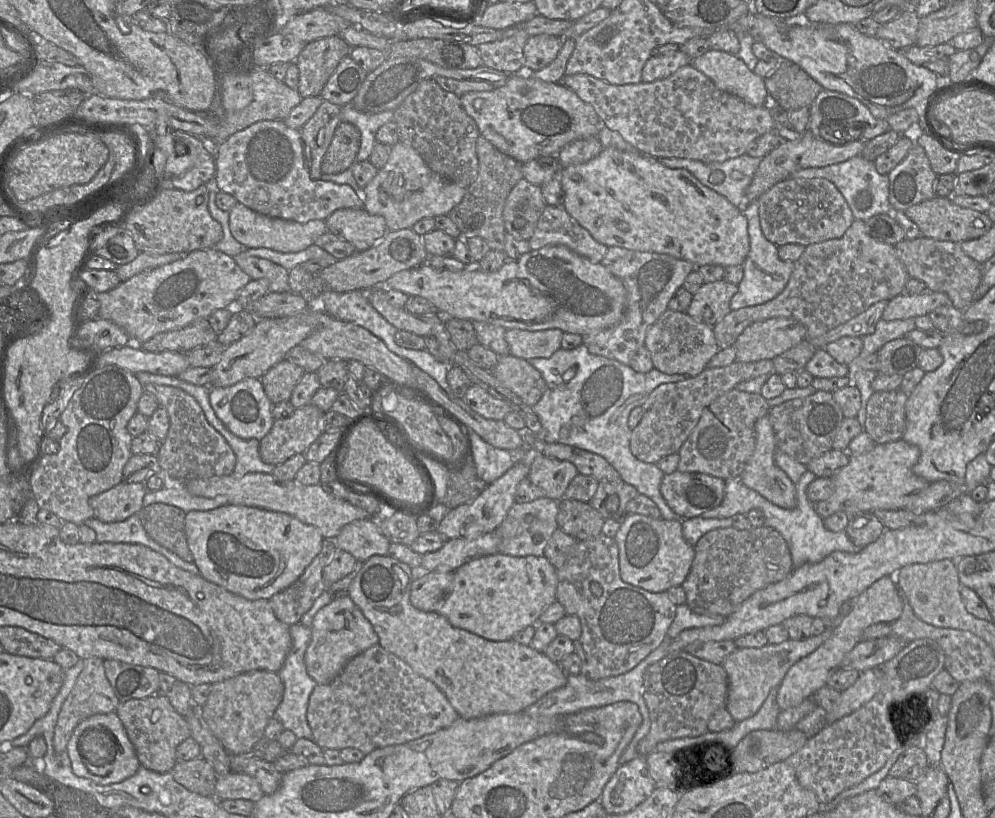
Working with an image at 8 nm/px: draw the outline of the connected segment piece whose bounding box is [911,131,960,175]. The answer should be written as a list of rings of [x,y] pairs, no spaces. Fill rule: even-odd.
[[[918,131],[911,133],[913,133],[914,144],[919,145],[925,151],[931,169],[935,174],[956,173],[960,156],[947,150],[930,136],[920,134]]]

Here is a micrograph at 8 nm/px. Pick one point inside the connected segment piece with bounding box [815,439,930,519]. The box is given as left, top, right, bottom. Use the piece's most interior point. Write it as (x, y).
(882, 478)

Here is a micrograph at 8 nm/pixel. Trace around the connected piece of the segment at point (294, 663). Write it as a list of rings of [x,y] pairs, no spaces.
[[[301,622],[290,625],[289,630],[292,647],[282,668],[278,671],[285,688],[282,702],[275,711],[275,717],[281,721],[285,729],[292,731],[297,738],[313,740],[306,713],[309,697],[318,683],[309,676],[305,665],[305,652],[311,641],[312,630]]]

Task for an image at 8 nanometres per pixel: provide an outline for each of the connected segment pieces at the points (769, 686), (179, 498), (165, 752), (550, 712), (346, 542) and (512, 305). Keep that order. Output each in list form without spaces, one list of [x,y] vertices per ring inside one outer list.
[[[832,627],[804,640],[788,639],[780,644],[770,644],[761,648],[737,648],[722,663],[728,676],[728,694],[726,709],[736,722],[755,715],[767,696],[777,689],[791,666],[808,656],[821,646],[832,634]]]
[[[169,483],[156,491],[147,491],[143,498],[143,505],[153,503],[165,503],[189,511],[208,511],[229,504],[224,496],[205,498],[192,495],[186,488],[185,483]]]
[[[158,693],[143,699],[132,699],[119,704],[116,715],[121,720],[142,767],[158,773],[171,772],[178,745],[191,737],[186,719],[172,707],[167,697]]]
[[[666,637],[665,640],[661,643],[661,645],[657,649],[652,651],[632,670],[624,674],[607,677],[599,680],[590,680],[582,674],[567,675],[567,682],[563,687],[547,693],[538,701],[536,701],[534,704],[529,706],[525,710],[525,712],[532,717],[567,716],[570,714],[575,714],[581,710],[602,707],[621,701],[629,701],[635,703],[638,706],[639,712],[641,713],[642,723],[637,729],[628,749],[621,757],[621,763],[626,763],[638,755],[636,748],[639,742],[649,733],[651,727],[649,710],[644,700],[645,670],[647,669],[647,667],[661,660],[662,658],[668,656],[672,652],[671,650],[672,639],[673,638]]]
[[[374,518],[346,524],[335,538],[338,549],[349,552],[358,562],[373,555],[388,555],[390,541],[382,534]]]
[[[547,245],[537,250],[530,250],[521,255],[516,260],[510,260],[495,272],[486,273],[475,267],[467,267],[462,271],[437,270],[428,264],[420,264],[416,267],[402,270],[394,274],[385,281],[387,289],[395,289],[405,293],[407,296],[420,296],[430,301],[437,309],[438,313],[445,318],[457,318],[469,320],[471,322],[480,321],[508,329],[522,329],[528,331],[541,331],[547,329],[560,329],[563,332],[586,335],[597,333],[618,323],[626,308],[627,292],[622,281],[610,273],[602,263],[593,263],[585,257],[571,251],[564,245]]]

